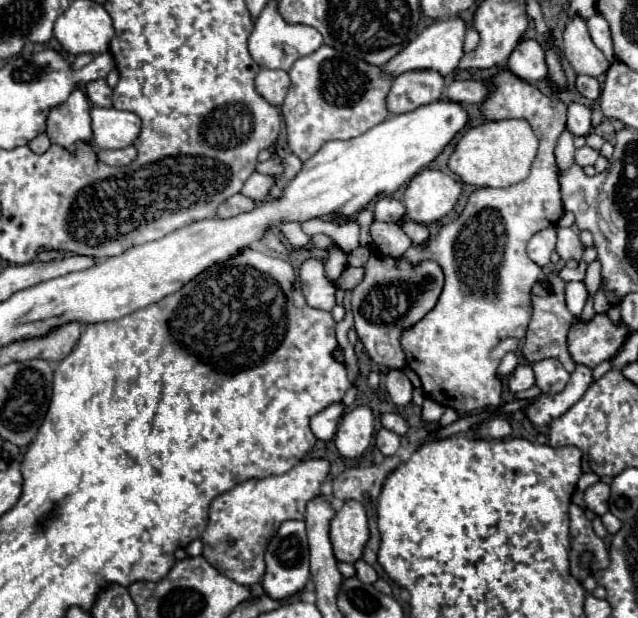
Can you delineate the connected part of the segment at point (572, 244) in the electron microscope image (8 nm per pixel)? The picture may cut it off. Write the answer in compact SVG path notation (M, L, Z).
M556 225L556 235L558 235L558 241L556 241L556 251L558 255L568 261L568 259L576 259L580 261L582 253L584 253L584 247L580 243L580 237L576 231L572 231L570 227L560 227Z

